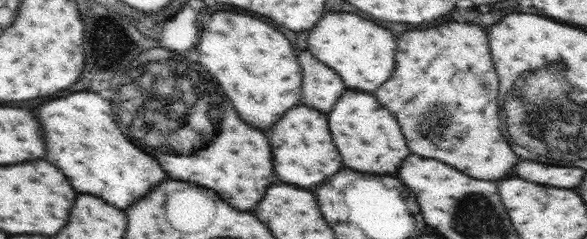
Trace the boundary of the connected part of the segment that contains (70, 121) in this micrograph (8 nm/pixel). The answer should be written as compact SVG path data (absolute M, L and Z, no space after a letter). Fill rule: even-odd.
M78 91L38 107L36 119L44 131L44 159L56 165L78 193L92 193L120 209L128 209L168 175L156 159L140 151L124 133L120 133L114 117L110 117L110 105L112 103L98 93Z

